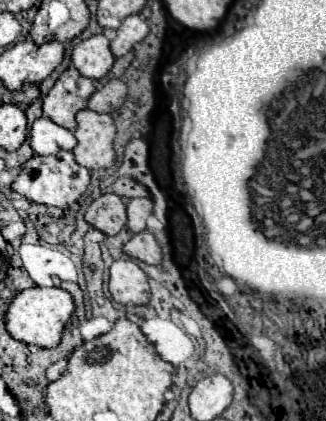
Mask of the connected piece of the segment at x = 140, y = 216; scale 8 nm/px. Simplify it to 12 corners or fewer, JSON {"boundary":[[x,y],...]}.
{"boundary":[[150,198],[126,200],[128,230],[146,230],[152,214]]}

